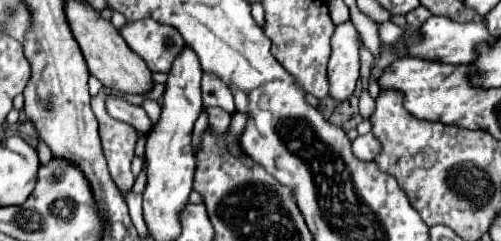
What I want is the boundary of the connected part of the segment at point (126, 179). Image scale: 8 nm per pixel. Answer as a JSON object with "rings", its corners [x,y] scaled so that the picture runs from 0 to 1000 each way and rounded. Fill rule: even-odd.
{"rings":[[[192,394],[184,411],[184,461],[200,510],[200,577],[208,651],[216,668],[220,726],[228,759],[236,768],[240,801],[251,809],[267,768],[267,726],[259,710],[259,676],[267,651],[267,602],[275,577],[275,552],[259,535],[259,519],[244,502],[228,502],[208,444],[208,394]]]}

